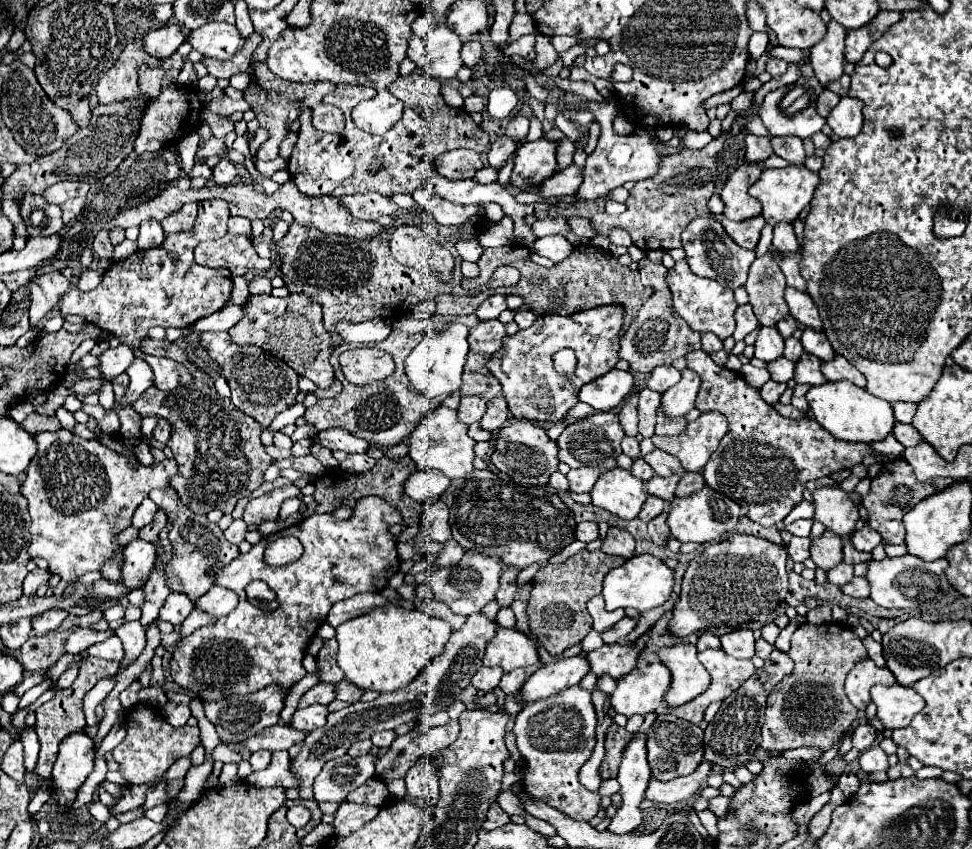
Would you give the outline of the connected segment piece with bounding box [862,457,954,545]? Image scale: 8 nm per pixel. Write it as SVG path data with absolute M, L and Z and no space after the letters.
M902 457L892 459L890 463L882 465L882 471L872 479L870 493L866 497L862 497L862 503L870 513L868 525L882 535L884 543L888 543L888 545L904 543L904 523L902 523L904 513L908 513L918 501L950 487L952 483L954 483L952 479L932 479L932 481L920 483L916 479L916 475L912 473L912 465L908 465L908 461L904 461Z

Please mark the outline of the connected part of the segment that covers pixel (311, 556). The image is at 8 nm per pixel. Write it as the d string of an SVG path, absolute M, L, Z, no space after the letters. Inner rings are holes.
M364 497L358 501L352 519L338 521L330 513L314 513L300 523L286 527L270 537L262 537L250 553L238 555L228 567L216 573L216 585L232 589L240 601L232 613L216 623L196 629L184 637L172 653L172 679L188 693L196 693L202 701L218 701L226 695L246 695L268 687L270 683L290 689L306 671L302 657L310 639L318 631L318 623L326 621L330 607L356 593L382 591L388 579L398 571L400 559L394 535L388 533L392 523L400 523L400 513L380 497ZM292 535L304 545L304 555L284 567L268 567L262 559L264 549L278 537ZM252 579L262 579L276 593L280 607L264 613L246 601L244 587Z

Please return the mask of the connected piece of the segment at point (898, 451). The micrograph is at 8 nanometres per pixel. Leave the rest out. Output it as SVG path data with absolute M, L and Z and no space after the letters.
M888 435L886 439L882 439L882 441L874 441L872 443L872 447L876 449L876 451L880 451L882 455L902 455L904 453L904 447L894 439L894 435Z

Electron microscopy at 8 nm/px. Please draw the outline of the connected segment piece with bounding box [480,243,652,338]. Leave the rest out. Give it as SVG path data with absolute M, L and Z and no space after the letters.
M518 243L500 247L500 249L484 249L480 261L500 261L500 265L518 267L522 275L518 285L504 287L504 289L488 289L488 291L482 291L482 295L496 295L496 293L518 295L538 315L552 315L552 313L570 315L570 313L578 313L578 311L600 307L600 305L624 307L624 324L620 330L620 338L634 320L634 315L637 315L640 305L652 295L652 289L642 285L638 271L630 271L628 267L618 263L616 255L610 255L608 251L596 249L592 245L578 245L570 257L566 257L562 263L556 263L550 269L532 263L530 249Z

